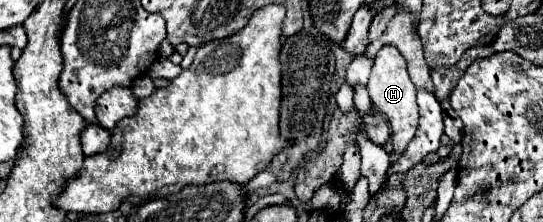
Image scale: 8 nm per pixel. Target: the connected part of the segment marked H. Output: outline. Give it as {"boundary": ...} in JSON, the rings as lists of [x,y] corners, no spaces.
{"boundary":[[[384,45],[378,51],[366,89],[368,89],[370,99],[372,99],[372,111],[376,111],[388,119],[388,125],[392,129],[392,133],[390,133],[392,157],[398,157],[408,147],[408,143],[412,141],[412,137],[416,133],[418,103],[416,103],[416,87],[414,87],[408,71],[406,71],[406,59],[402,57],[402,53],[396,47]]]}

